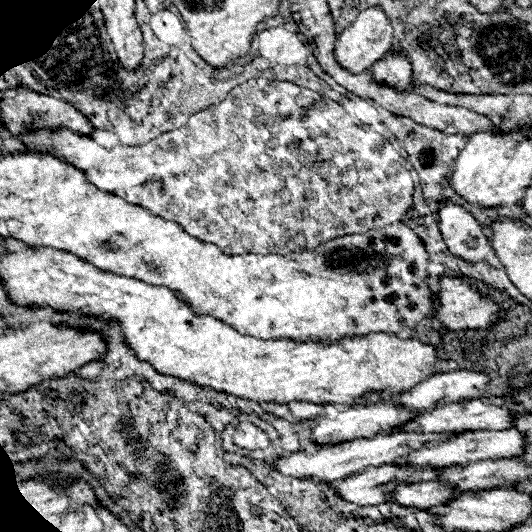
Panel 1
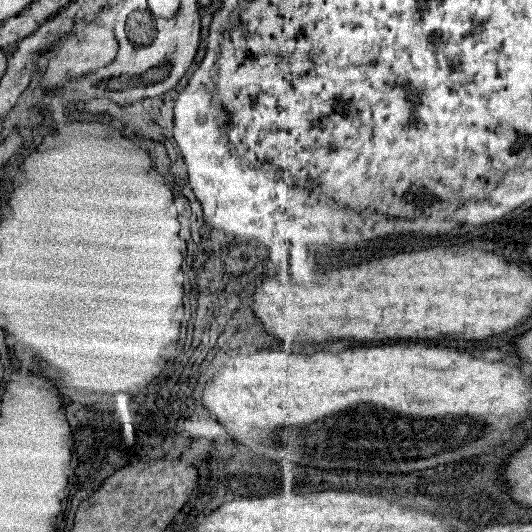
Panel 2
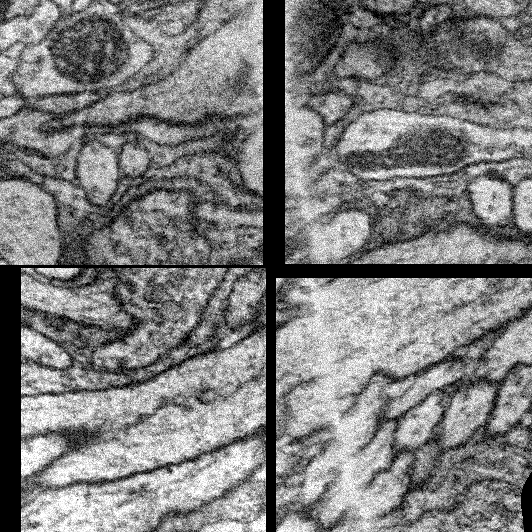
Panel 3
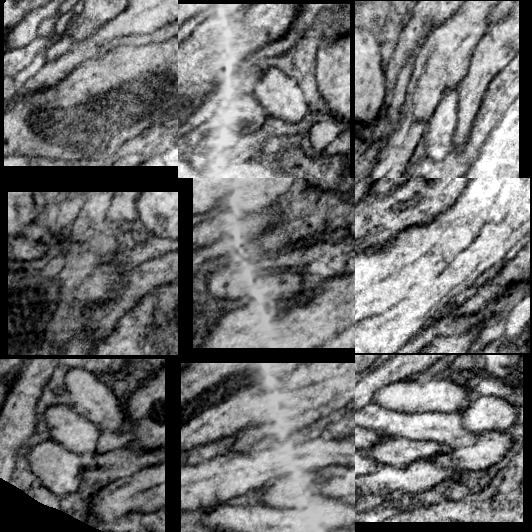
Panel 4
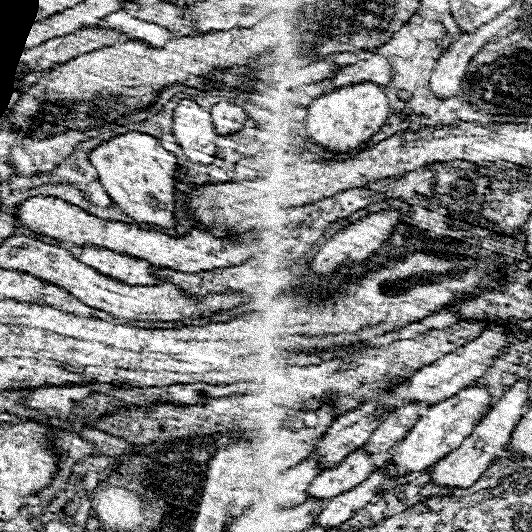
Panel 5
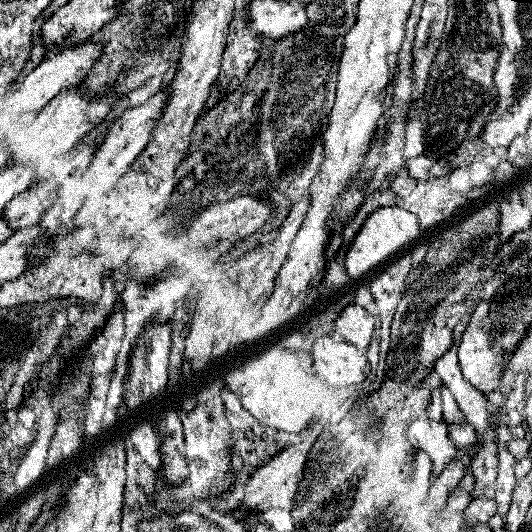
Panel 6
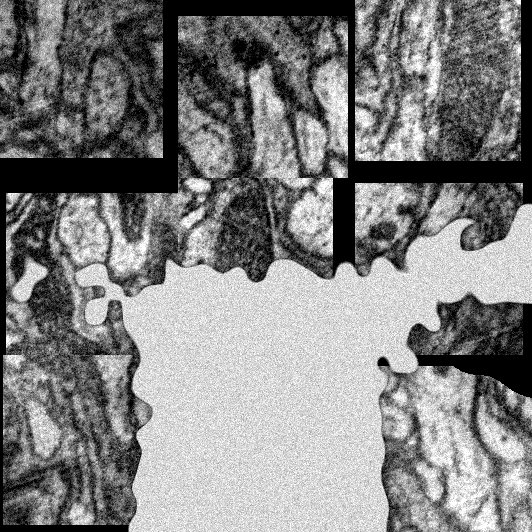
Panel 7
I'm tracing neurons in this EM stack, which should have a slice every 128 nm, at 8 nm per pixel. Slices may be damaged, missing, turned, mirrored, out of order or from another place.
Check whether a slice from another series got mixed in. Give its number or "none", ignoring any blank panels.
2

